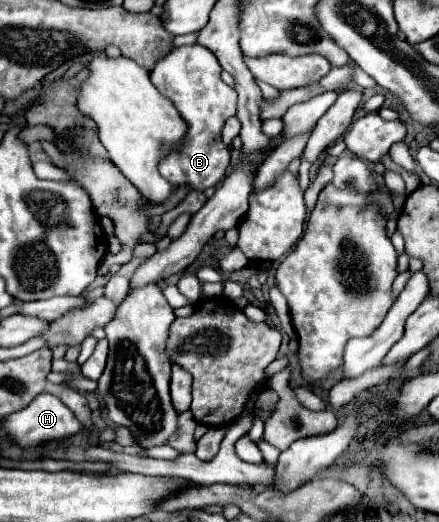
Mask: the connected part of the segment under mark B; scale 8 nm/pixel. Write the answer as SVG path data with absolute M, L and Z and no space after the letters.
M201 44L173 48L155 64L151 82L175 104L181 118L187 122L187 134L181 140L181 148L159 162L161 176L173 186L189 186L199 192L219 184L225 178L231 160L229 148L221 142L221 128L237 110L237 92L221 80L217 58Z

